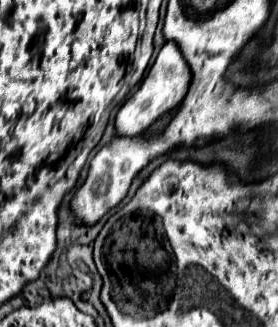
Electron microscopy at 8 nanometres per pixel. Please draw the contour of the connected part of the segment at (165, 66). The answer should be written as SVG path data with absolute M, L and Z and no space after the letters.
M165 42L165 46L161 48L155 64L151 66L149 74L141 82L139 90L117 112L117 118L115 118L117 134L119 136L137 136L137 134L141 134L163 112L171 110L173 106L177 106L185 98L189 84L191 84L191 70L187 68L187 60L183 60L181 48L175 46L173 42Z

